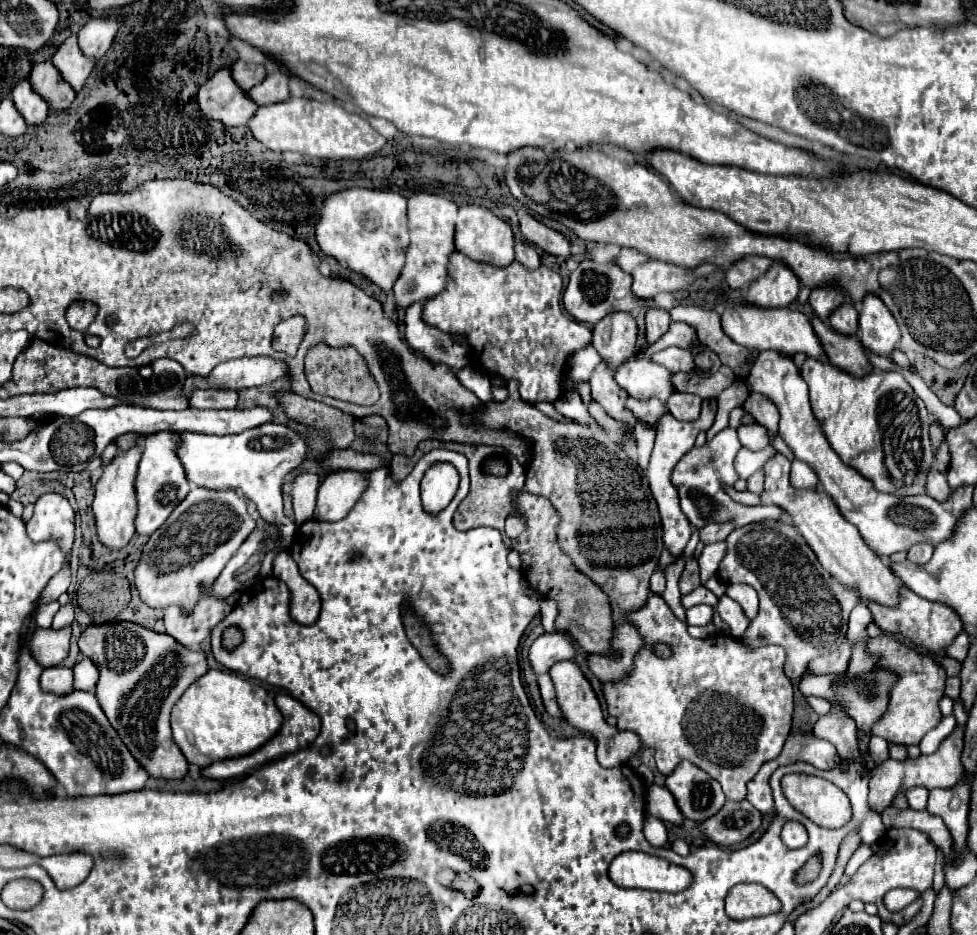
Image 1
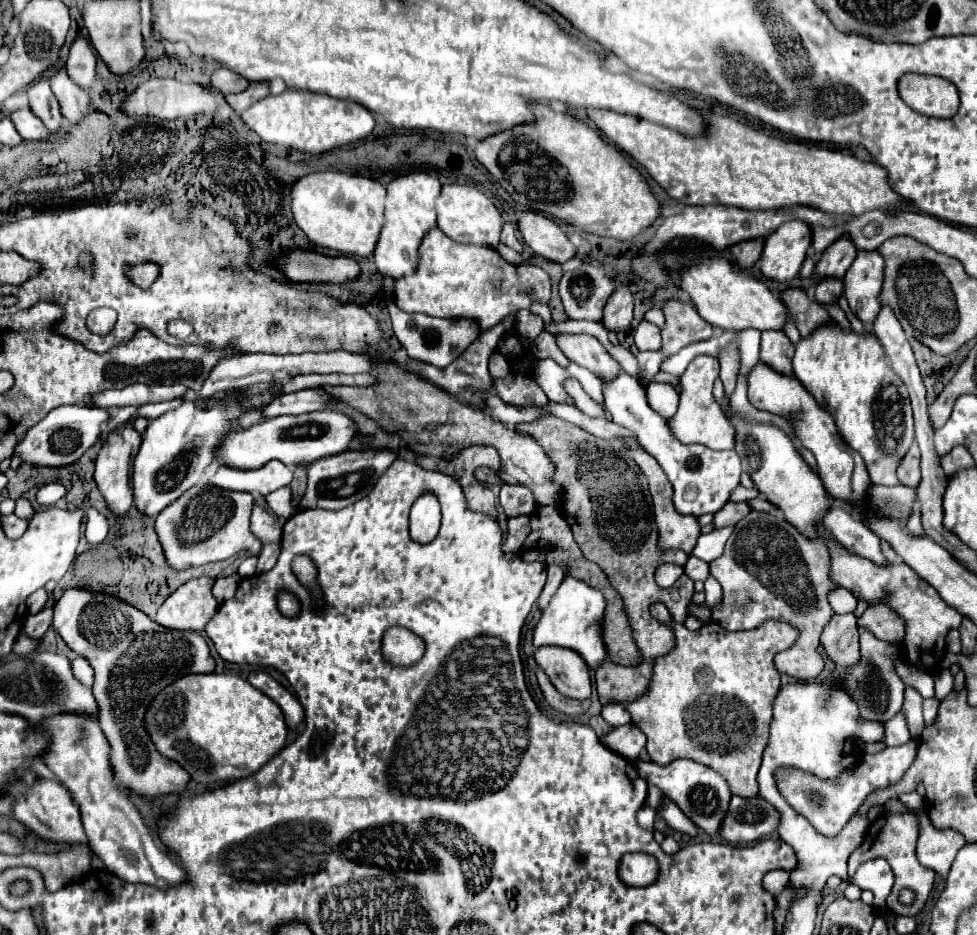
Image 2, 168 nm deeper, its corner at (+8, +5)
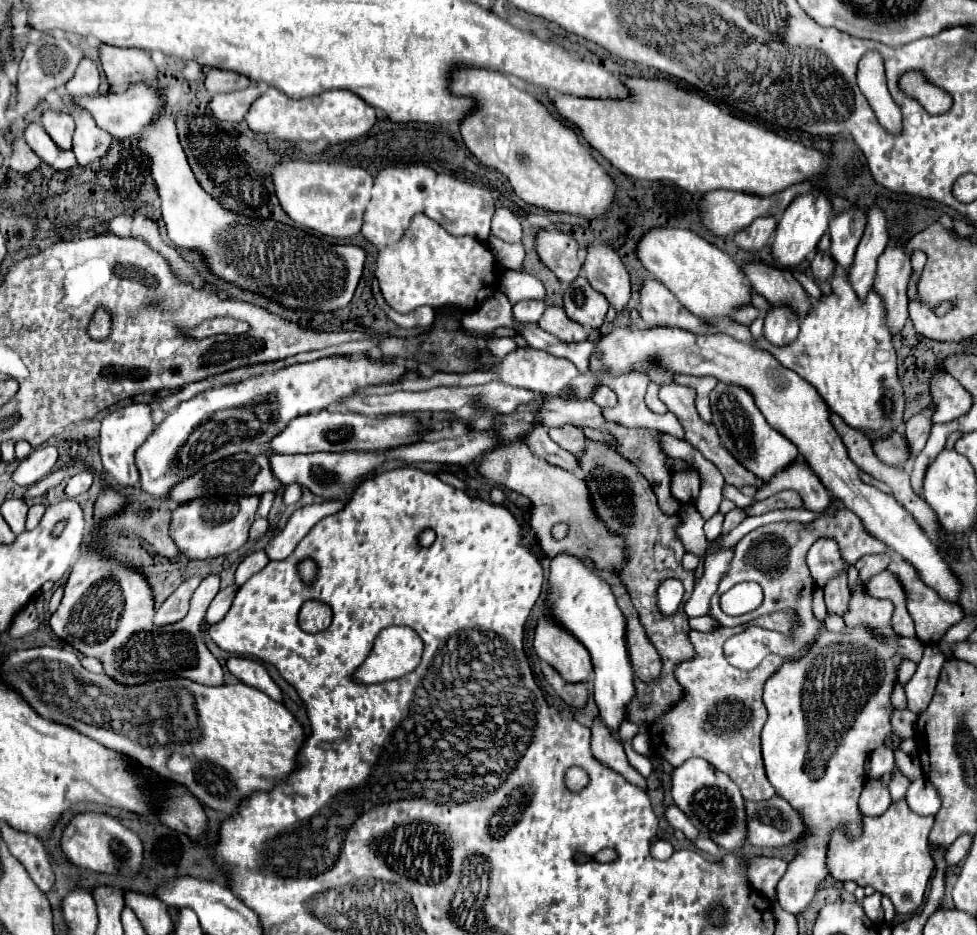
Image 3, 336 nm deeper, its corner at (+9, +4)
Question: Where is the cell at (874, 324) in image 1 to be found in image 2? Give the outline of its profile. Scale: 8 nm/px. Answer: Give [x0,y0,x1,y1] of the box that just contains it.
[844,251,884,325]

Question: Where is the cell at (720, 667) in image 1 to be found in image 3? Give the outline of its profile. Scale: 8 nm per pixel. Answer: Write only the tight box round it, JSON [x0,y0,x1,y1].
[649,612,793,802]

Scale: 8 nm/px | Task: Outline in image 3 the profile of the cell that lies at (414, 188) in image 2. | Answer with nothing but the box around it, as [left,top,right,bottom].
[361,166,435,248]

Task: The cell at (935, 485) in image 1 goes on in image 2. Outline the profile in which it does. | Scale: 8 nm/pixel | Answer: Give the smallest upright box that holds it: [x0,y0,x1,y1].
[898,443,922,487]

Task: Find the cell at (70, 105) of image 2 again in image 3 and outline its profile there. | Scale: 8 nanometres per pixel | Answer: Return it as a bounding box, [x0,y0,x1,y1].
[71,110,113,168]

